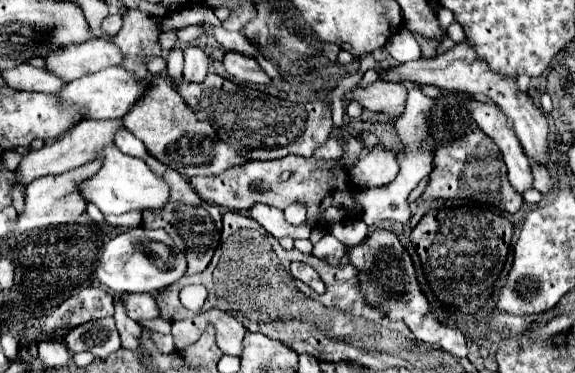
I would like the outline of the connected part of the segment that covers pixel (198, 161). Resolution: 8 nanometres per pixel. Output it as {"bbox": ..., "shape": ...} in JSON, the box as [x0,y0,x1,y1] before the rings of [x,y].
{"bbox":[122,74,246,178],"shape":[[[152,74],[150,78],[154,78],[154,90],[150,90],[150,94],[146,94],[138,106],[132,106],[130,114],[126,114],[122,120],[124,126],[144,142],[146,150],[158,162],[176,168],[184,178],[220,174],[230,166],[246,162],[236,150],[230,150],[230,146],[218,140],[214,128],[208,122],[196,120],[194,112],[184,104],[184,100],[162,74]]]}

